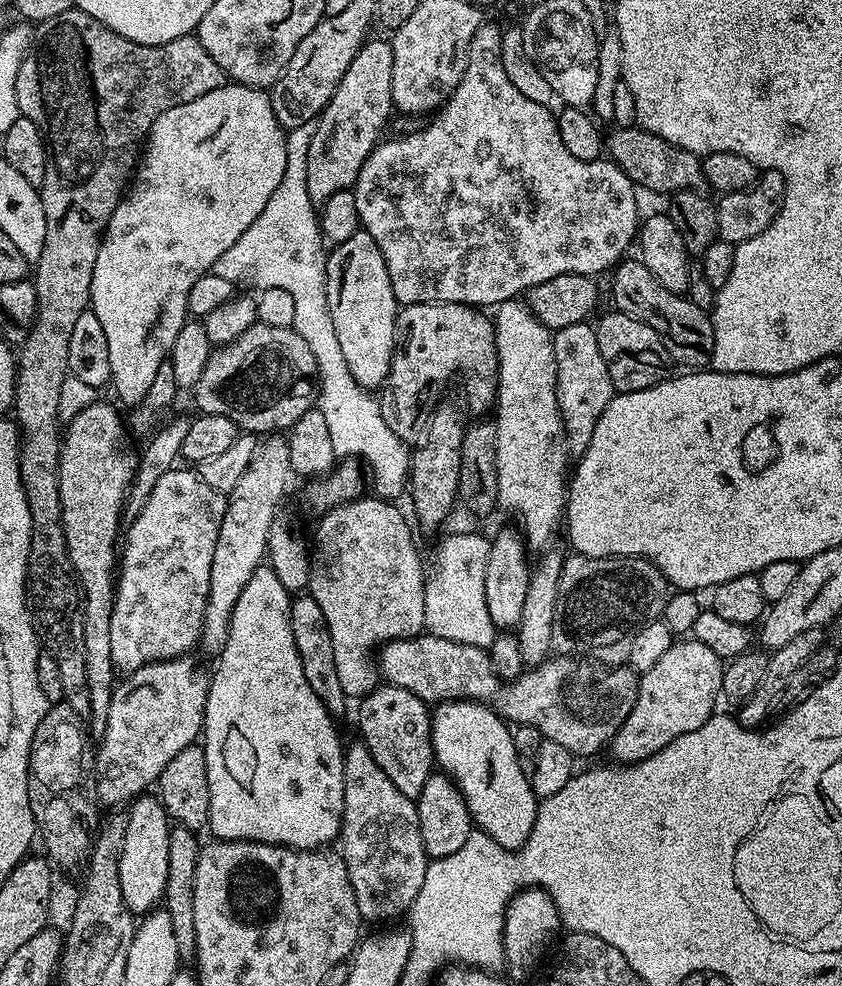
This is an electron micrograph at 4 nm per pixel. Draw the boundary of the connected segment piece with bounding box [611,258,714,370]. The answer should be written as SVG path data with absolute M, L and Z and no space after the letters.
M625 258L616 265L612 276L613 305L622 306L634 318L646 322L662 338L662 346L670 354L673 365L684 370L704 370L711 365L714 354L714 326L707 311L688 299L687 295L666 290L638 258Z

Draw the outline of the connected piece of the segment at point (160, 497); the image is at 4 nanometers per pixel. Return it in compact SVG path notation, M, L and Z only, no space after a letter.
M181 466L162 474L146 506L134 517L128 534L122 538L122 555L118 560L116 597L110 614L110 658L114 658L117 673L136 672L159 660L175 660L197 647L200 627L210 594L210 562L214 562L214 546L218 546L218 530L226 514L228 498L202 482L199 471L187 472Z

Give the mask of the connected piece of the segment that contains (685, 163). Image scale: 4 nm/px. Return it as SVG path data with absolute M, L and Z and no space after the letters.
M613 127L613 132L606 136L606 152L612 163L625 172L637 189L648 192L686 192L700 190L705 187L704 169L699 155L685 148L666 142L658 134L646 131L645 128Z

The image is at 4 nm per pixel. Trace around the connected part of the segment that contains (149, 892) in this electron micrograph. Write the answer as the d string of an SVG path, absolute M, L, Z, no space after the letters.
M152 794L137 796L131 801L126 815L126 838L122 838L122 862L118 862L118 882L122 882L122 898L129 910L133 914L147 914L164 899L172 828L167 810Z

